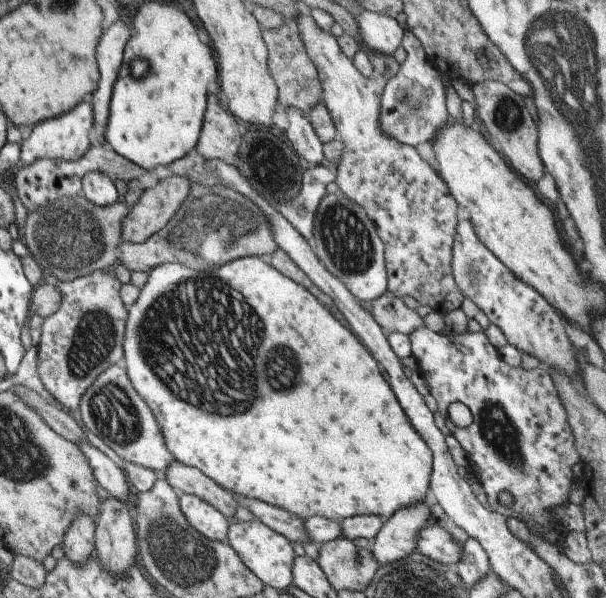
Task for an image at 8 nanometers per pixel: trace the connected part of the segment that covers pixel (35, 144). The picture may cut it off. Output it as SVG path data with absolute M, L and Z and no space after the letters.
M87 98L74 105L73 109L67 113L33 125L27 139L19 144L19 167L23 169L37 159L75 161L89 149L90 144L87 135L89 135L91 127L93 127L93 107Z

